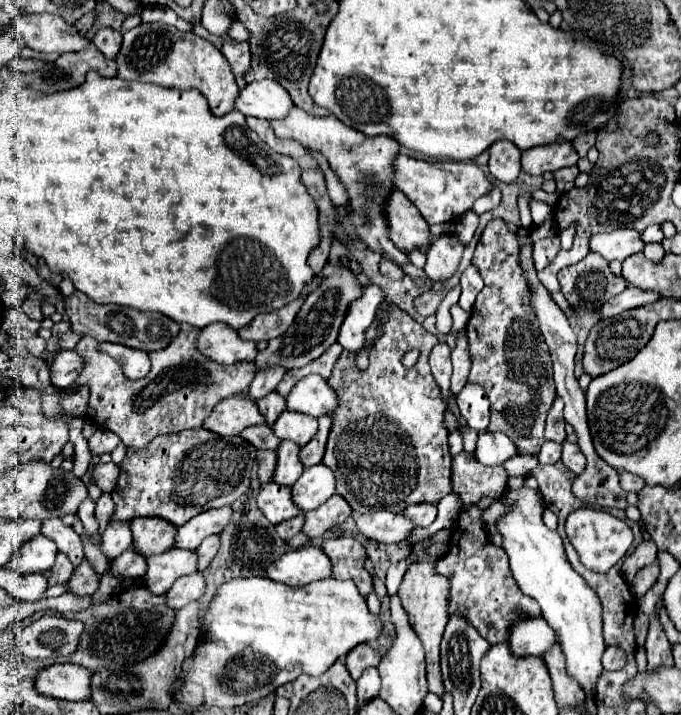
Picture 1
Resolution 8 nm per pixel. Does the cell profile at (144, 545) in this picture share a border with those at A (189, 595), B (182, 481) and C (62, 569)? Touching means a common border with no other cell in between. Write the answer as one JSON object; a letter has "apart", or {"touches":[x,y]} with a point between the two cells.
{"A":"apart","B":{"touches":[156,517]},"C":"apart"}

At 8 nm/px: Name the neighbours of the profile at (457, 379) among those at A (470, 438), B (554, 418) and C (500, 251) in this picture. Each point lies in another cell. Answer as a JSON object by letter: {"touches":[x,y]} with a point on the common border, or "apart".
{"A":"apart","B":"apart","C":{"touches":[469,353]}}

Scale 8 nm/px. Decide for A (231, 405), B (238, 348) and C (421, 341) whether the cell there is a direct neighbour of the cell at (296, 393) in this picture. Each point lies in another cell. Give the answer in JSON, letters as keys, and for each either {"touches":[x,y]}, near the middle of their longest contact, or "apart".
{"A":"apart","B":"apart","C":{"touches":[336,394]}}

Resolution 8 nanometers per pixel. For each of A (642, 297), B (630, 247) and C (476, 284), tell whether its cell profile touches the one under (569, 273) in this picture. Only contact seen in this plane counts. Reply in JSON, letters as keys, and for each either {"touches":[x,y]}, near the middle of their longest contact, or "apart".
{"A":{"touches":[612,296]},"B":{"touches":[600,254]},"C":"apart"}

